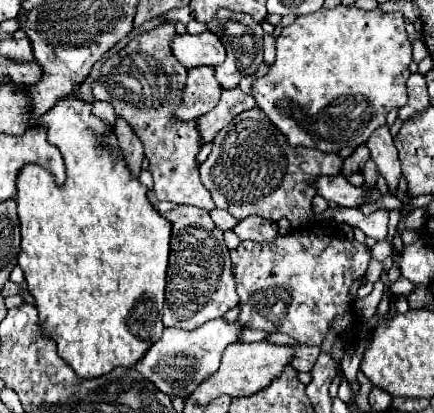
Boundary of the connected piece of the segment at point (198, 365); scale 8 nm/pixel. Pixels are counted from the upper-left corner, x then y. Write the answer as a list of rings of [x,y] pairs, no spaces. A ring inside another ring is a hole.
[[[223,319],[207,321],[195,331],[181,331],[167,327],[163,337],[151,345],[151,349],[143,355],[141,361],[135,363],[135,369],[143,373],[145,379],[153,381],[159,391],[165,395],[183,395],[187,397],[207,375],[215,373],[221,363],[221,353],[229,343],[235,343],[239,335],[237,325],[231,325]]]

